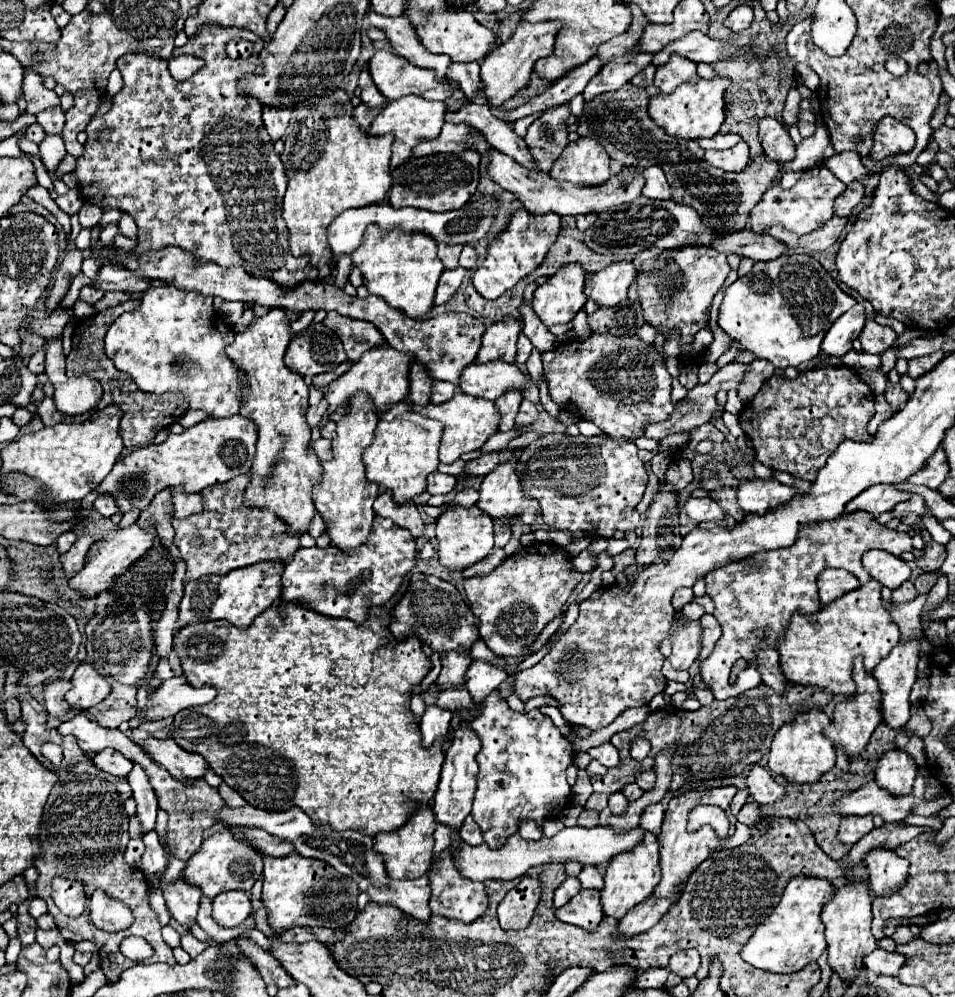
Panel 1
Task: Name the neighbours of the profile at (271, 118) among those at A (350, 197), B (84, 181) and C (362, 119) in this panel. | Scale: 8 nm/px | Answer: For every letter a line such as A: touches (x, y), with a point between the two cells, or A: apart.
A: touches (288, 124)
B: touches (265, 127)
C: apart

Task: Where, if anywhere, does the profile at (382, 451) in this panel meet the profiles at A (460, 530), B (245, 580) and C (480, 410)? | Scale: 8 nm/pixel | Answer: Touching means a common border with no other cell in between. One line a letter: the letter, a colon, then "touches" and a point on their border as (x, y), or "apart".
A: apart
B: apart
C: touches (435, 420)

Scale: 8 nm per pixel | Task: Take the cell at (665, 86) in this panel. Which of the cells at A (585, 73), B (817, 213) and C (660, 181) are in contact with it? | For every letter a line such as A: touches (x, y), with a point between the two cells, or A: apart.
A: apart
B: apart
C: apart

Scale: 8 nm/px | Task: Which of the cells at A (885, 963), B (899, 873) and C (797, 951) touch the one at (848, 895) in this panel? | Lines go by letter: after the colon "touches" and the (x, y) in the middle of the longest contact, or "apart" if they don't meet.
A: touches (868, 953)
B: touches (869, 889)
C: touches (822, 920)

